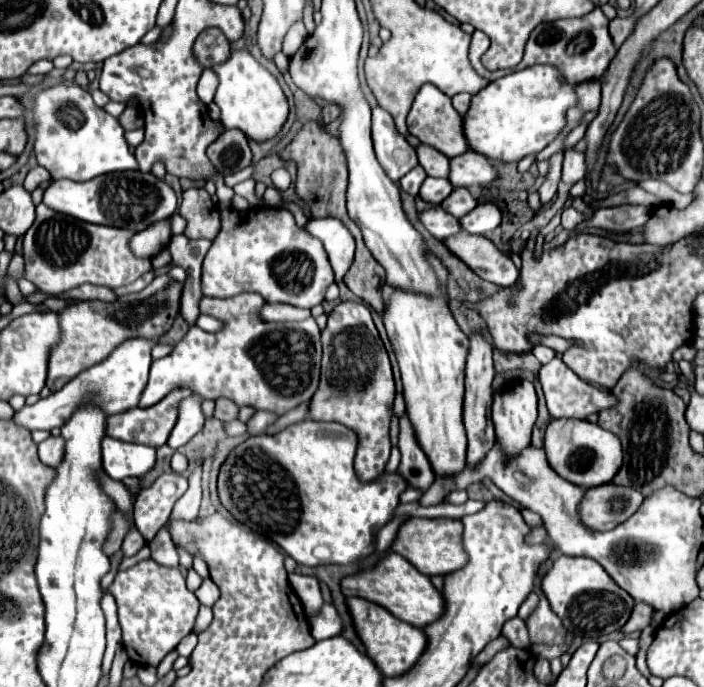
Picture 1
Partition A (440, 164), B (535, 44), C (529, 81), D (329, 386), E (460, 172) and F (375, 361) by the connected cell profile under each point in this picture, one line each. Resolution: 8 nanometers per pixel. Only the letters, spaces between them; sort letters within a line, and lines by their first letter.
A
B
C
D F
E

